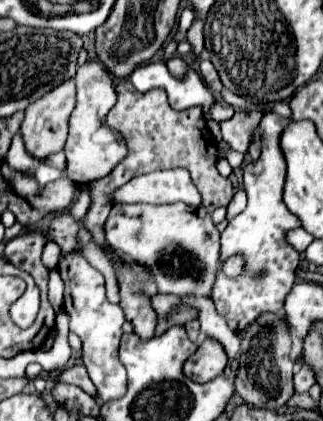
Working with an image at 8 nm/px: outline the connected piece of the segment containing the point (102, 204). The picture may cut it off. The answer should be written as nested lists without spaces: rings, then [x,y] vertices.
[[[124,78],[116,84],[116,94],[118,94],[118,102],[106,114],[106,124],[122,134],[122,138],[126,140],[126,146],[128,146],[128,154],[108,176],[88,184],[88,194],[90,194],[92,204],[82,220],[74,220],[70,212],[54,214],[54,218],[48,226],[46,238],[50,242],[56,242],[64,254],[72,254],[72,252],[82,250],[82,244],[78,240],[78,232],[82,228],[86,228],[92,234],[92,242],[110,256],[112,248],[106,242],[104,224],[106,224],[106,218],[114,206],[112,194],[114,194],[114,190],[124,186],[132,176],[182,166],[192,174],[192,180],[194,180],[198,192],[202,194],[202,208],[206,212],[214,212],[216,208],[226,208],[234,196],[232,182],[228,178],[222,178],[216,170],[218,142],[214,136],[210,136],[202,108],[188,108],[188,110],[178,112],[168,104],[166,92],[162,88],[148,90],[146,94],[140,94],[132,88],[128,78]]]

